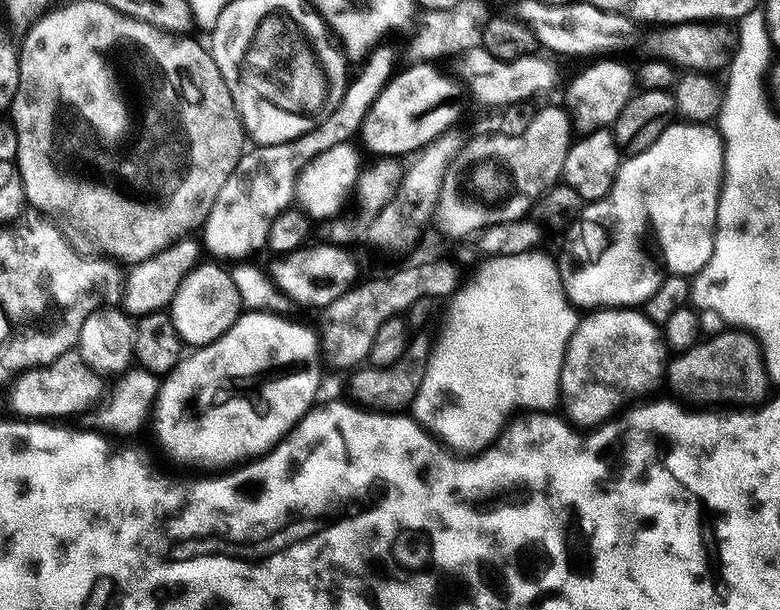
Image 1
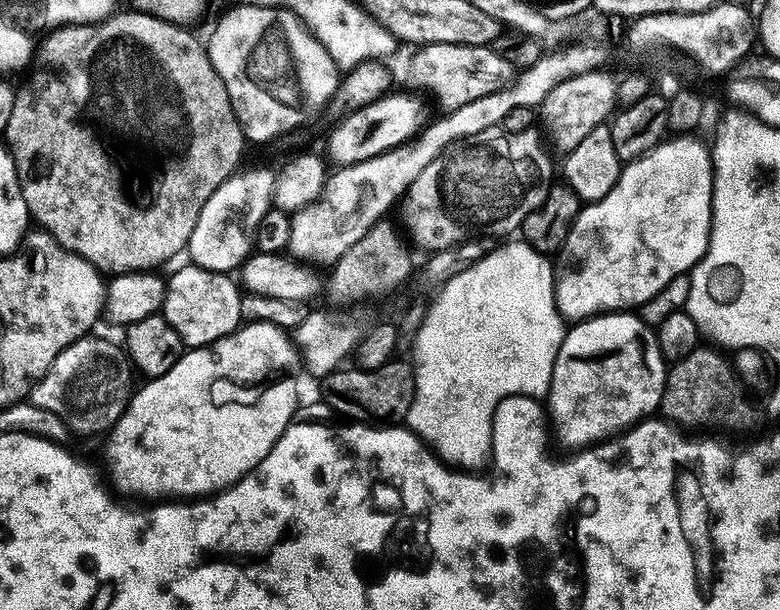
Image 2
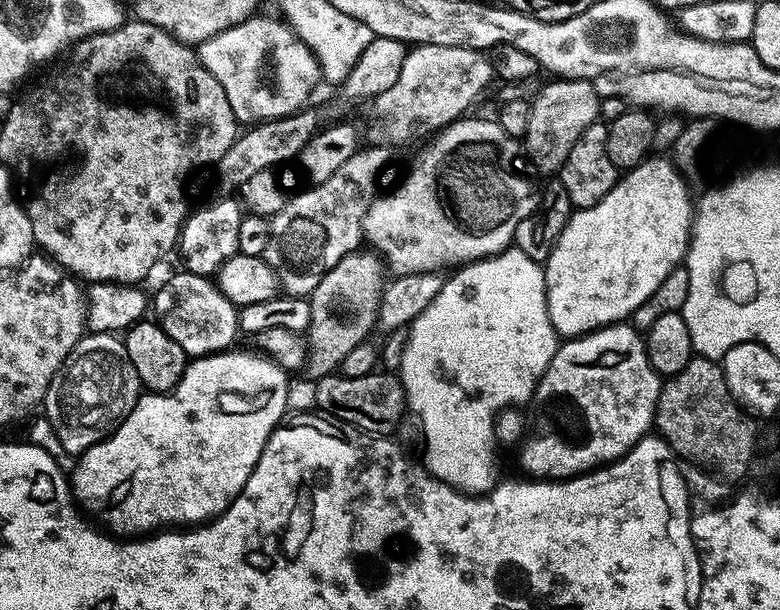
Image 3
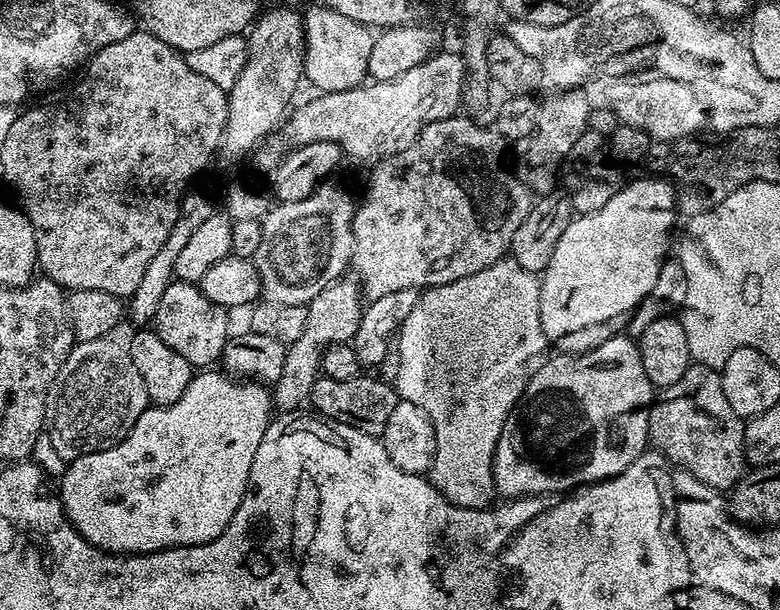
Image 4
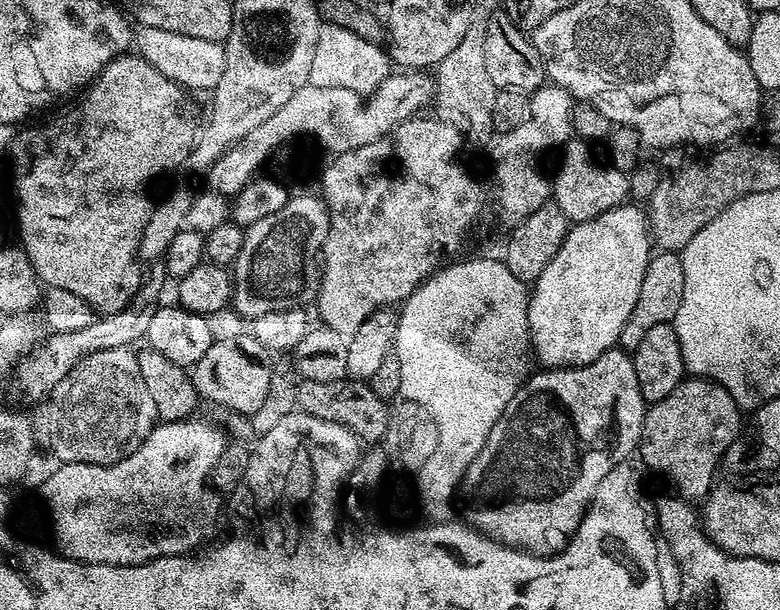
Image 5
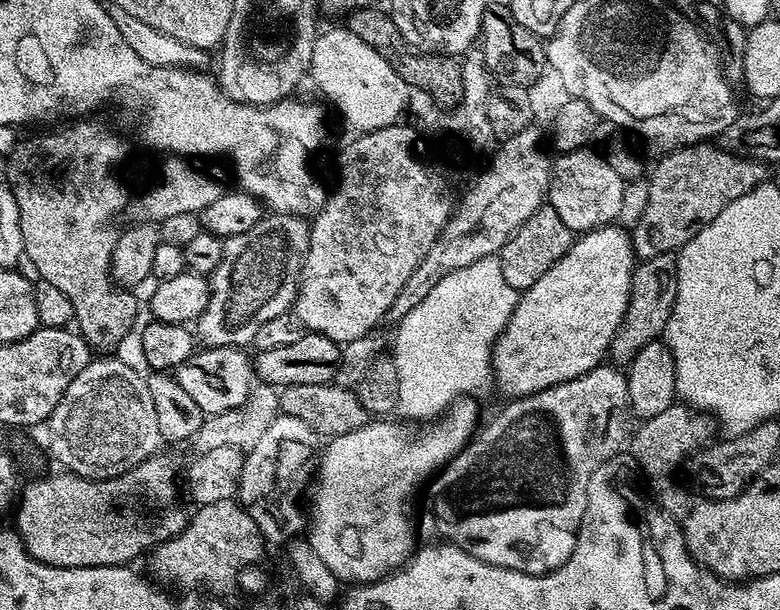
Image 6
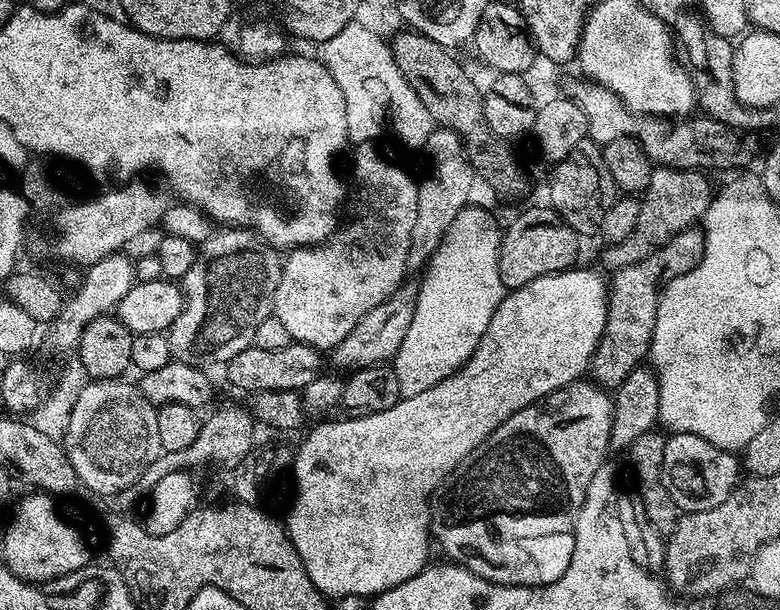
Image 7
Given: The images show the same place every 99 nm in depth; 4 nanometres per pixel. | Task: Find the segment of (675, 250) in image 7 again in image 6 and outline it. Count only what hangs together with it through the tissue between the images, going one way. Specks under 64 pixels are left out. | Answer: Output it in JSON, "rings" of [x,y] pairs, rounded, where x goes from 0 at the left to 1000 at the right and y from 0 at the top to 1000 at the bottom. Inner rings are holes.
{"rings":[[[849,418],[836,421],[814,434],[810,448],[810,474],[805,484],[805,500],[800,510],[797,528],[792,534],[790,551],[779,570],[783,595],[790,600],[803,600],[836,557],[850,546],[854,528],[862,513],[862,492],[851,492],[851,477],[858,477],[864,459],[868,421],[865,418]]]}

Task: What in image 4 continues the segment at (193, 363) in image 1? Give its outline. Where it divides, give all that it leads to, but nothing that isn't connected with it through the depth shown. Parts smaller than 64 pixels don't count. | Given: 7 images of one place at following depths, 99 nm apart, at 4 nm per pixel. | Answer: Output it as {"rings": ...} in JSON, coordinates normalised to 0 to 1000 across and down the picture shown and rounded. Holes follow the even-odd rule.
{"rings":[[[277,607],[253,608],[247,615],[244,633],[238,633],[238,646],[233,646],[233,652],[228,652],[228,659],[212,669],[191,666],[179,680],[177,692],[172,692],[167,711],[156,725],[151,725],[129,741],[110,744],[86,762],[79,782],[82,795],[74,800],[77,826],[82,831],[82,843],[92,857],[92,864],[97,866],[100,875],[110,889],[131,900],[132,905],[156,911],[185,911],[188,905],[206,905],[214,898],[242,898],[244,895],[263,892],[279,882],[285,875],[285,869],[290,869],[290,862],[295,862],[295,849],[300,849],[300,836],[305,836],[314,807],[318,805],[318,779],[321,777],[321,764],[329,752],[331,725],[336,725],[351,682],[350,644],[332,626],[309,626],[286,608],[272,608]]]}

